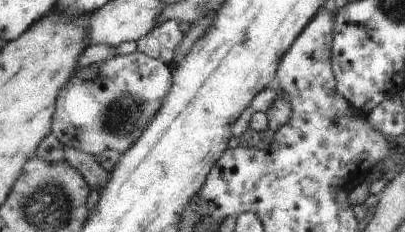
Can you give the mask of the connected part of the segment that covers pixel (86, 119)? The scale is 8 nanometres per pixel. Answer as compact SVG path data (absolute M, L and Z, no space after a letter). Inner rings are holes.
M144 51L125 56L118 55L102 65L80 67L76 77L60 93L53 133L56 133L66 146L95 156L106 149L114 149L120 156L126 155L140 141L148 125L156 119L160 109L164 107L164 101L172 85L174 85L172 68Z

